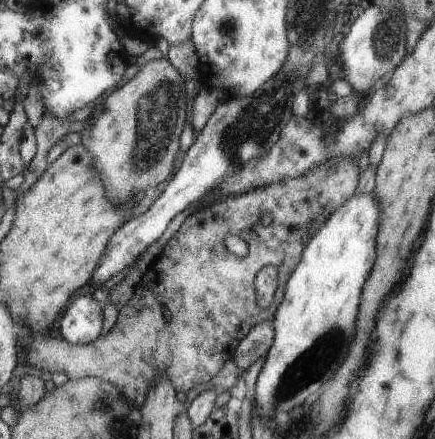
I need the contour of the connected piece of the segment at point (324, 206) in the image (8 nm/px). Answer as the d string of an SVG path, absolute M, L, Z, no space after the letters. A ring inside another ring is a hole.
M331 157L326 163L320 163L320 165L312 167L310 171L306 171L306 173L300 175L300 177L284 179L284 181L280 181L280 183L270 183L270 185L256 187L256 189L252 189L250 193L244 193L244 195L240 195L240 197L228 197L226 201L220 201L220 203L214 203L214 205L210 203L206 206L204 211L196 210L185 219L181 227L166 242L166 245L162 248L162 251L160 251L160 255L157 255L157 258L148 266L146 273L142 275L140 283L134 287L134 293L132 294L130 301L127 301L126 305L123 305L119 309L117 320L106 335L100 336L98 339L95 339L94 342L84 345L72 345L72 343L68 343L68 341L63 338L56 338L56 334L50 334L46 337L41 336L40 334L33 334L32 341L28 343L28 349L26 349L26 363L28 363L30 367L37 369L40 373L51 373L52 375L54 373L62 373L65 374L68 379L74 379L74 381L76 381L76 379L86 379L86 377L97 377L98 379L102 379L102 381L108 381L110 385L116 385L118 391L128 399L128 403L132 403L133 409L138 411L141 411L142 405L144 405L146 397L148 397L148 391L150 391L149 387L152 387L160 377L168 377L168 381L171 381L174 384L174 391L177 392L188 392L197 385L208 383L212 377L215 377L219 373L224 363L233 360L238 344L246 335L248 335L248 332L252 327L257 323L262 323L264 320L273 319L275 317L275 311L278 309L285 294L286 283L288 283L288 279L291 278L295 267L299 265L300 258L303 257L304 247L307 246L308 241L312 239L314 233L326 223L326 219L332 215L332 211L336 211L342 203L346 203L346 199L348 199L350 195L354 195L355 192L358 191L360 179L358 175L360 175L360 167L358 167L356 157L352 157L352 159ZM264 213L272 215L272 221L268 226L262 224L262 216ZM228 235L240 237L240 239L246 241L246 245L248 245L248 252L246 255L234 255L234 253L230 253L230 251L226 249L224 241L226 241ZM266 265L272 265L272 267L278 269L279 286L276 289L276 293L270 305L268 305L266 309L260 309L256 303L254 278L258 271L260 271L262 267L266 267Z

